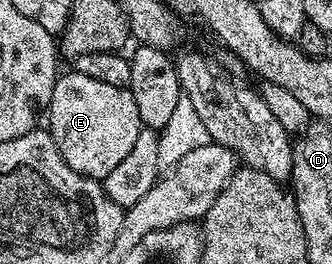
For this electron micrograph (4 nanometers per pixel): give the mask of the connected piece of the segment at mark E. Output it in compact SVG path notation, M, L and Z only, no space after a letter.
M74 70L65 72L56 79L53 86L51 105L45 113L45 124L46 120L48 124L46 127L55 139L57 150L61 150L61 158L65 158L65 162L69 162L69 166L77 170L77 174L102 182L127 157L129 150L137 142L137 134L144 131L141 114L137 114L137 102L133 102L130 88L109 86L108 83L99 82Z

